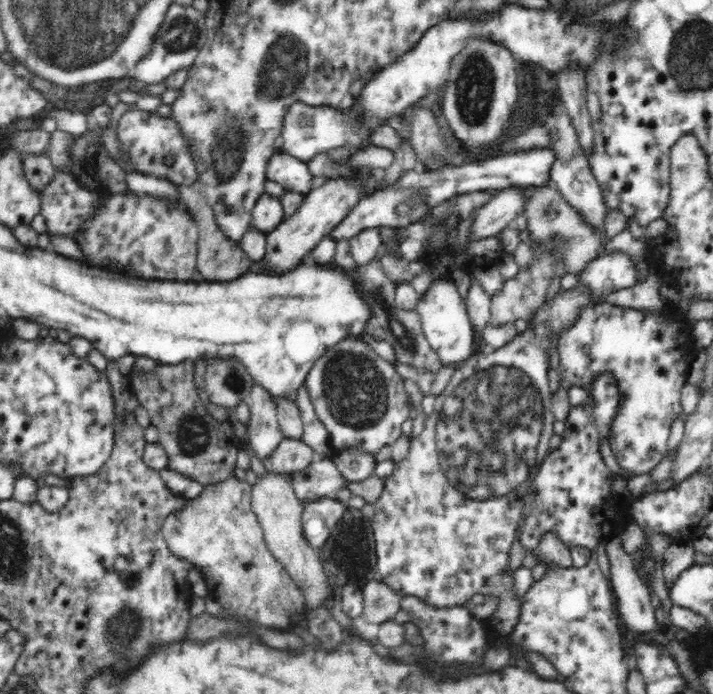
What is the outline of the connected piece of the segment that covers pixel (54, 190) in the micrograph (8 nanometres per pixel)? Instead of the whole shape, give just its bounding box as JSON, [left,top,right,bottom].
[40,170,99,240]

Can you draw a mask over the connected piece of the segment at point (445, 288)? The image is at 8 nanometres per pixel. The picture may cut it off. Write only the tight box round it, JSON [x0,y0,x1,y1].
[415,280,475,365]

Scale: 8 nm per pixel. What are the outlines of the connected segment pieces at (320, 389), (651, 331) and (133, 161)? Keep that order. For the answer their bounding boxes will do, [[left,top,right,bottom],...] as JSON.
[[304,337,412,456],[556,302,697,476],[116,108,199,186]]

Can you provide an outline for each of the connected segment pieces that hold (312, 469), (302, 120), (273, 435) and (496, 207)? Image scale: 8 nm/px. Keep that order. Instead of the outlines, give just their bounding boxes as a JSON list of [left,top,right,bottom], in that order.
[[291,458,347,502],[278,101,370,162],[247,384,284,461],[470,189,526,237]]

